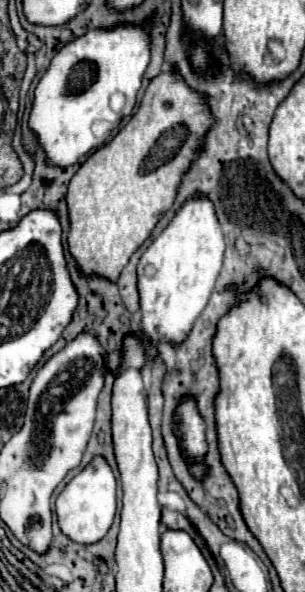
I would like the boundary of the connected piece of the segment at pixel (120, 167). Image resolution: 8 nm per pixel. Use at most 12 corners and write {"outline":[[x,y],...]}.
{"outline":[[172,70],[70,180],[68,250],[116,282],[214,118]]}

